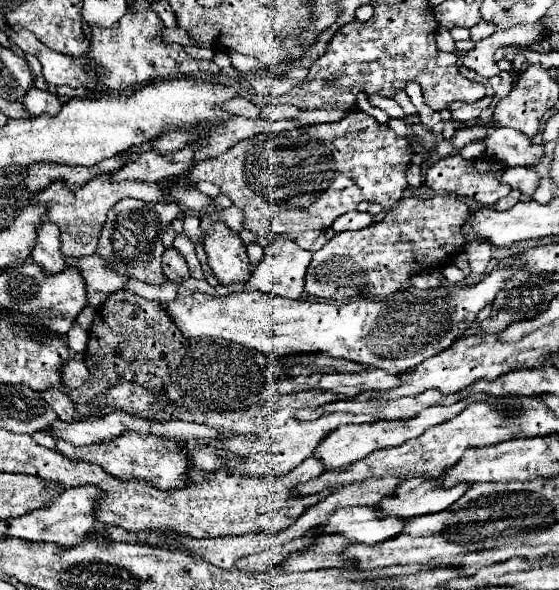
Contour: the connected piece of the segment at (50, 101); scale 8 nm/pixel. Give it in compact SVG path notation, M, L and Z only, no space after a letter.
M29 89L29 93L23 97L23 105L29 109L33 115L51 115L55 117L61 109L61 101L57 95L41 89Z

